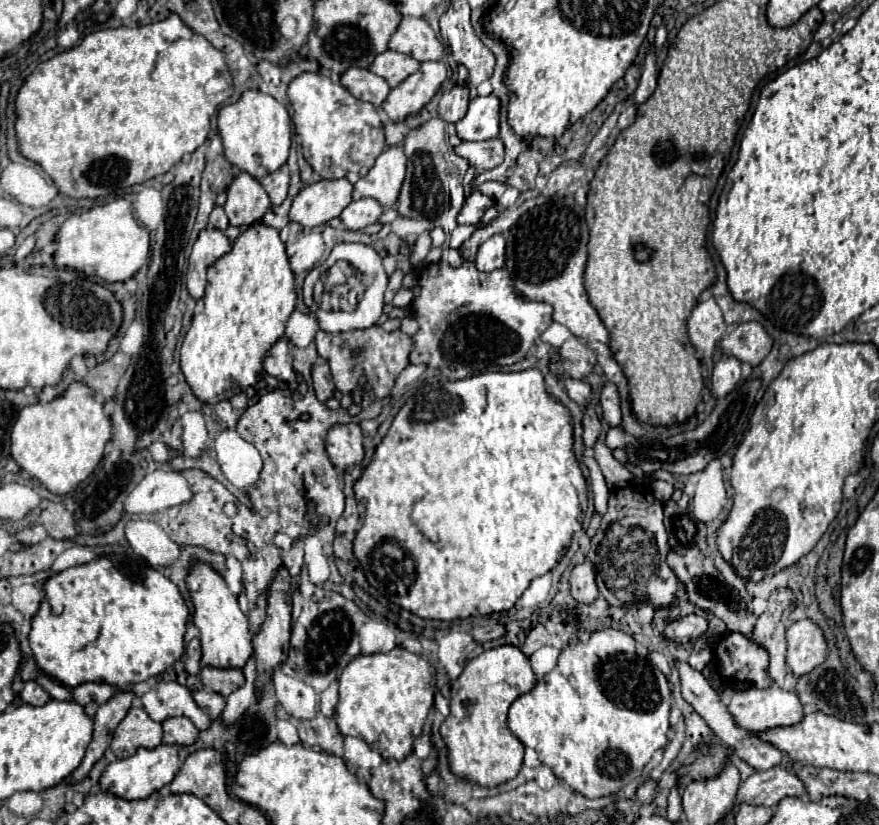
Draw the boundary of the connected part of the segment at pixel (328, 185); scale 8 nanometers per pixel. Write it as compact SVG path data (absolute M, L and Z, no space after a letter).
M346 178L308 184L294 198L290 220L308 228L324 226L352 202L352 190L354 186Z

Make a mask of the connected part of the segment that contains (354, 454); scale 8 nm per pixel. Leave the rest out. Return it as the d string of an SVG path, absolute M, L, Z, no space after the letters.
M334 424L326 434L326 452L334 466L346 470L364 458L362 430L358 424Z

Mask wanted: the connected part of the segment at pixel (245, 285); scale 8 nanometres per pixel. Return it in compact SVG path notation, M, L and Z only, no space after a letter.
M262 222L248 226L232 242L232 250L208 268L208 286L202 298L202 312L192 318L192 326L186 332L180 348L180 366L196 398L206 404L216 404L228 398L234 388L254 386L260 380L266 352L278 338L284 336L286 320L294 312L294 304L294 272L290 268L286 246L280 240L278 230Z

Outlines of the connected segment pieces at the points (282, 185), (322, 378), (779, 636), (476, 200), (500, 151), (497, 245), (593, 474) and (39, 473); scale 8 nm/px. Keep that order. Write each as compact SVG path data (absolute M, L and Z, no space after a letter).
M282 166L280 170L264 176L260 182L266 188L272 204L274 206L282 204L282 200L286 200L286 192L288 192L288 166Z
M324 360L312 366L312 382L314 382L314 390L316 390L318 400L326 402L328 398L334 396L332 374L330 374L330 368L328 368L328 364Z
M776 590L770 600L766 612L756 620L752 630L754 642L758 642L770 656L768 676L774 684L782 686L786 678L786 626L788 614L794 608L794 594L790 590Z
M472 190L472 192L466 196L466 200L464 200L464 204L462 204L460 212L458 212L456 222L458 222L458 224L478 224L480 218L482 218L482 214L484 214L484 210L486 210L490 204L492 204L492 198L480 194L478 190Z
M492 138L486 142L462 142L454 148L454 152L466 158L474 168L488 170L496 168L504 158L504 144L500 138Z
M494 234L490 236L476 254L476 268L482 272L492 272L496 268L504 266L504 248L506 248L506 240L502 238L502 234Z
M582 456L582 462L586 464L586 468L590 470L590 482L592 482L592 494L594 494L594 508L598 514L606 512L606 504L608 504L608 486L606 480L600 472L598 462L592 456Z
M72 382L54 400L50 400L46 404L38 402L38 404L30 404L30 406L22 408L22 412L18 414L18 420L16 420L14 428L12 428L12 434L10 434L12 458L18 462L18 466L30 478L38 480L50 492L68 494L70 490L74 490L80 482L84 482L94 472L94 468L102 460L106 442L112 438L112 434L110 434L110 418L104 414L102 406L104 406L104 400L100 396L96 396L96 392L90 386L86 386L82 382Z

